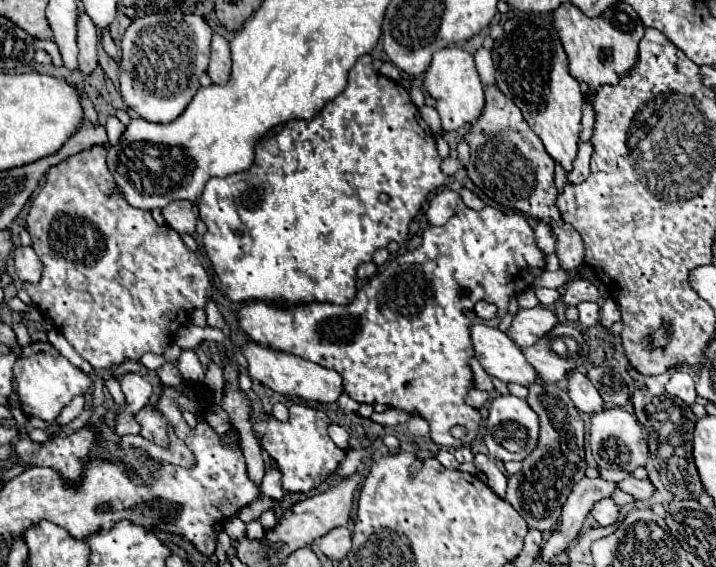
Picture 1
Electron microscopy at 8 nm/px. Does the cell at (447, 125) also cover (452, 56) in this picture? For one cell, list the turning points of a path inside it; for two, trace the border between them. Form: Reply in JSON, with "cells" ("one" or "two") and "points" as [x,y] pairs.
{"cells":"one","points":[[448,126],[456,124],[457,72]]}

